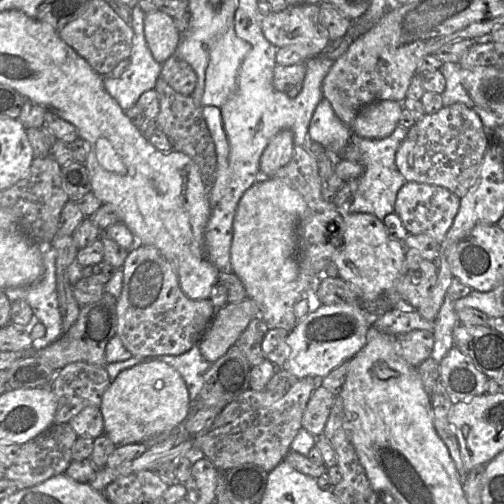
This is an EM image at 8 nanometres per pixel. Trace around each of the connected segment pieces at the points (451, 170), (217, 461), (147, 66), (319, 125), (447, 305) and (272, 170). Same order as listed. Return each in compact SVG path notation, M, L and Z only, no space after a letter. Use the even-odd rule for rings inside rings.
M454 103L435 114L425 114L408 129L396 152L395 163L407 182L443 187L462 199L475 183L490 143L490 132L485 129L478 114L463 103Z
M278 368L263 390L256 391L249 388L244 391L236 399L226 405L217 416L214 423L200 434L188 437L188 435L183 432L182 424L182 426L176 429L168 438L149 446L148 450L140 457L114 468L105 466L104 468L98 469L95 472L94 478L90 480L88 484L95 490L103 492L105 488L117 478L142 470L148 470L158 463L174 460L179 456L185 455L187 451L193 447L200 449L205 457L212 461L219 471L227 471L243 464L254 464L270 472L285 459L286 455L291 450L293 440L300 429L302 429L302 418L307 404L314 390L321 386L321 379L322 378L313 377L298 378L286 368Z
M138 6L131 9L134 36L130 66L121 77L106 76L103 80L107 92L125 112L136 105L144 92L154 89L161 75L162 64L154 59L145 39L144 18L145 13Z
M323 99L313 113L308 134L310 141L317 142L328 152L340 156L344 147L351 142L353 132L335 114L330 102Z
M446 297L434 321L434 346L431 356L439 364L448 352L455 347L454 329L459 321L453 301L451 297Z
M290 130L280 131L265 148L260 158L260 178L271 178L293 156L293 133Z

